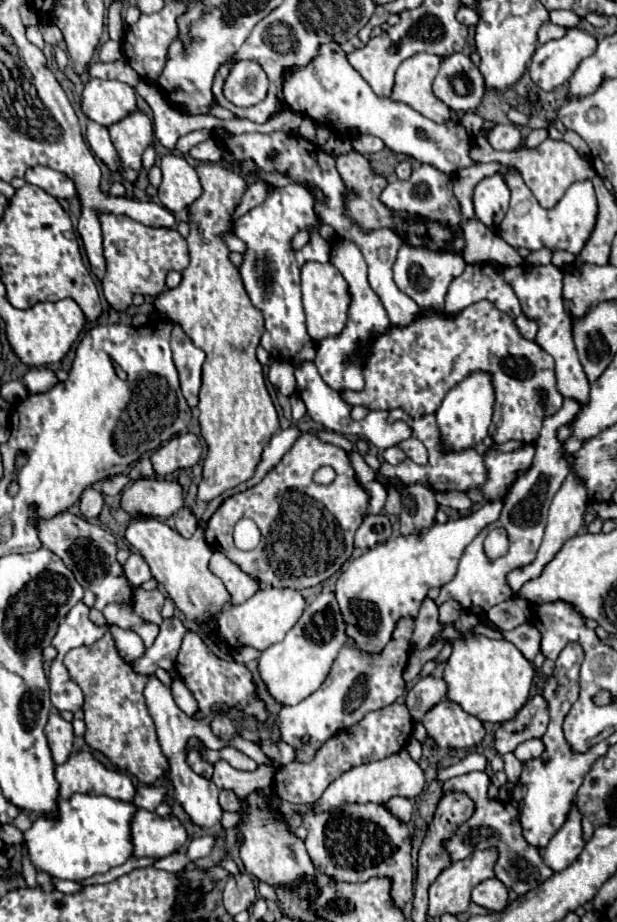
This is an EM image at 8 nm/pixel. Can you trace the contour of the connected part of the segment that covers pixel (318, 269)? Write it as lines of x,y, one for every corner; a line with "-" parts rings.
308,261
300,269
300,277
308,335
314,343
320,343
324,337
340,333
340,329
344,329
344,309
348,309
348,285
344,285
344,277
340,277
340,273
336,273
336,267
330,263

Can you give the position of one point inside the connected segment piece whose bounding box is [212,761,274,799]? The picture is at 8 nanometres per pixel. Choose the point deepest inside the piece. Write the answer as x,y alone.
241,783

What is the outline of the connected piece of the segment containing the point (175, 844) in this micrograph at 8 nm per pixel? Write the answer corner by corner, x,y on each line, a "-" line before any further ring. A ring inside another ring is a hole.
136,809
130,821
132,857
166,857
184,845
186,839
186,831
174,815
162,819
146,809

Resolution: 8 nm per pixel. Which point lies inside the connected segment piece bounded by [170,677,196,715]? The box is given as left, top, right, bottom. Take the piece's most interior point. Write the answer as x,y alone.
184,700

